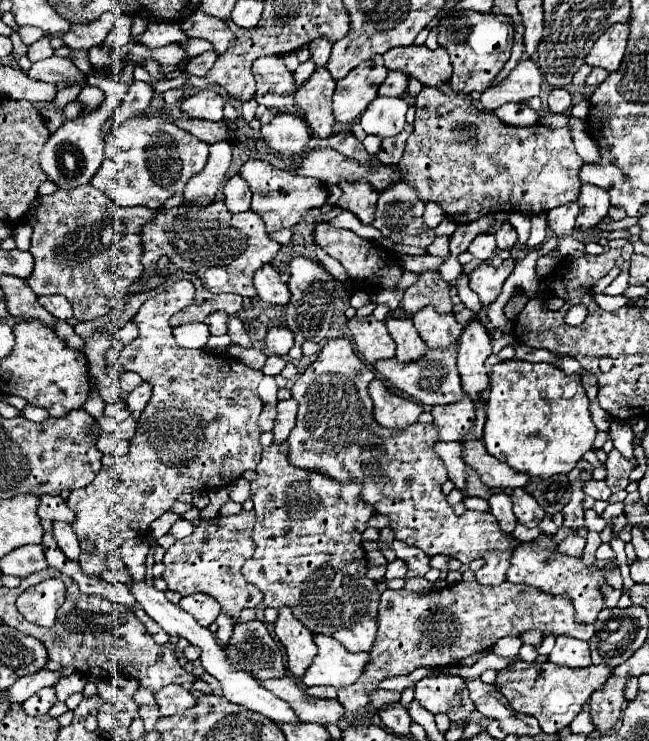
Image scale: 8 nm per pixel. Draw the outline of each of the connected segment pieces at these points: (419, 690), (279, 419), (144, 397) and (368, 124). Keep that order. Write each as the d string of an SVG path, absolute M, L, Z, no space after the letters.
M440 674L418 680L414 686L414 700L432 714L448 714L454 724L464 722L474 712L466 682L460 676Z
M284 400L284 402L278 402L276 406L278 410L278 416L274 420L274 442L286 442L290 430L296 426L296 410L298 410L298 404L296 400Z
M142 382L138 388L134 388L134 390L130 392L130 396L128 396L128 400L126 400L128 408L130 408L132 412L140 414L140 412L144 410L146 402L150 400L150 392L152 392L152 384L148 384L148 382Z
M376 96L360 118L360 126L366 134L376 134L380 138L396 136L406 124L406 102L400 98Z

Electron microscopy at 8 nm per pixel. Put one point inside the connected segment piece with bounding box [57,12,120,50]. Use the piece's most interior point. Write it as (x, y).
(90, 35)

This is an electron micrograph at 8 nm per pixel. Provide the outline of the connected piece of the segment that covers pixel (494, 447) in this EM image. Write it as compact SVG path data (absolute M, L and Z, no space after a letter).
M506 360L492 366L490 392L488 392L488 418L484 426L484 446L486 450L504 460L518 472L528 472L530 476L550 478L554 474L568 474L574 464L592 448L596 426L590 414L590 400L580 382L580 374L566 376L560 368L552 364L534 364L524 360Z

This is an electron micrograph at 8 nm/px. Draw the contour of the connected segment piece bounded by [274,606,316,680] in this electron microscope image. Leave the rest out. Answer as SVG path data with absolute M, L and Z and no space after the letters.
M288 606L280 608L274 632L286 648L288 670L294 674L294 678L302 680L306 668L312 664L316 656L316 644L312 640L312 632L292 616L292 610Z

